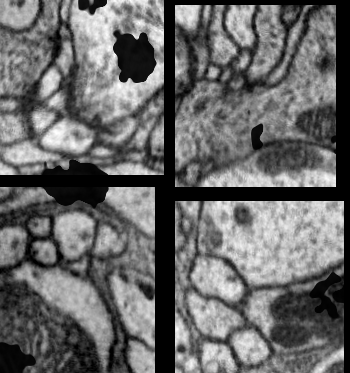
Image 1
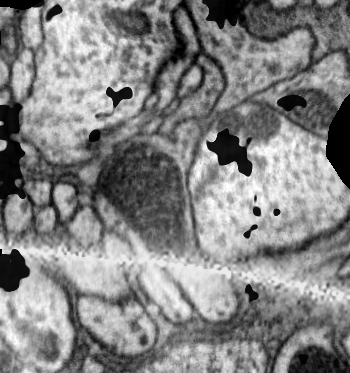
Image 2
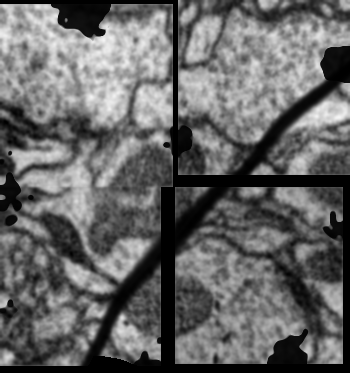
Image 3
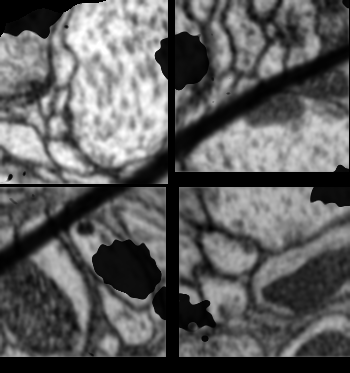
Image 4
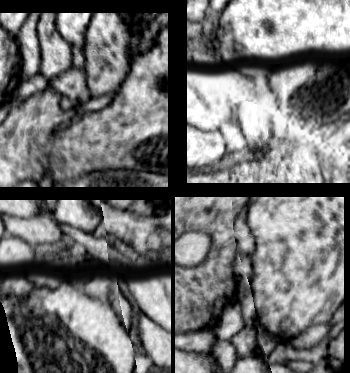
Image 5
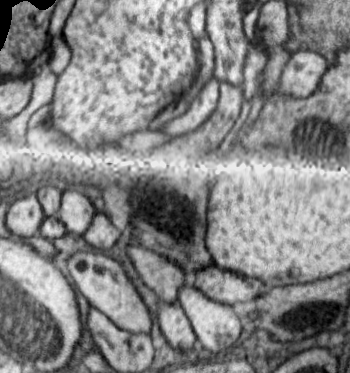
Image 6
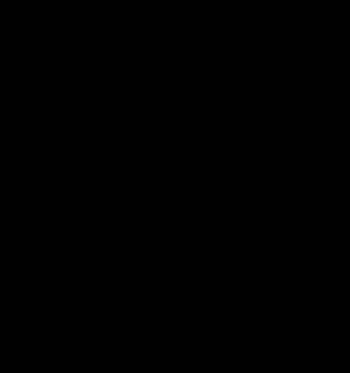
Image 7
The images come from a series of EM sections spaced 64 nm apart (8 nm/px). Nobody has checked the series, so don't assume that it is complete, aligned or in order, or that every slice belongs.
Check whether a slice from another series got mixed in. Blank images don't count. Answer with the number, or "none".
3

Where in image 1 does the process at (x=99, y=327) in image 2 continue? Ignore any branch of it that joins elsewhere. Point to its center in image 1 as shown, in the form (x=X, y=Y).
(x=150, y=367)

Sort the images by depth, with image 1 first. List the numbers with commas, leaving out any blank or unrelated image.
1, 5, 4, 6, 2

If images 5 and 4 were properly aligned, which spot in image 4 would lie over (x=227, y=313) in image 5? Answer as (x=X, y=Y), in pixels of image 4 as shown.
(x=47, y=95)

